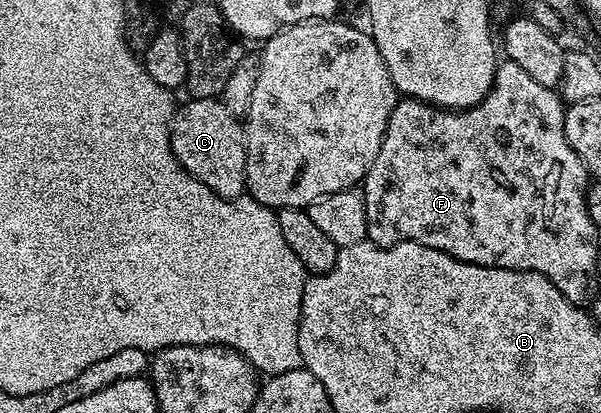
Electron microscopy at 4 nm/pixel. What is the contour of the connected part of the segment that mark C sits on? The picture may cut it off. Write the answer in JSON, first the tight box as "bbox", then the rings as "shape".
{"bbox":[170,98,246,198],"shape":[[[191,98],[177,108],[170,123],[172,153],[196,181],[208,185],[220,197],[239,198],[246,191],[246,129],[243,120],[223,105],[221,98]]]}

